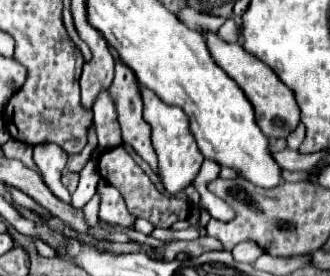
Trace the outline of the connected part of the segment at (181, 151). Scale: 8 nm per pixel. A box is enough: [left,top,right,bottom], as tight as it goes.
[140,85,204,195]

